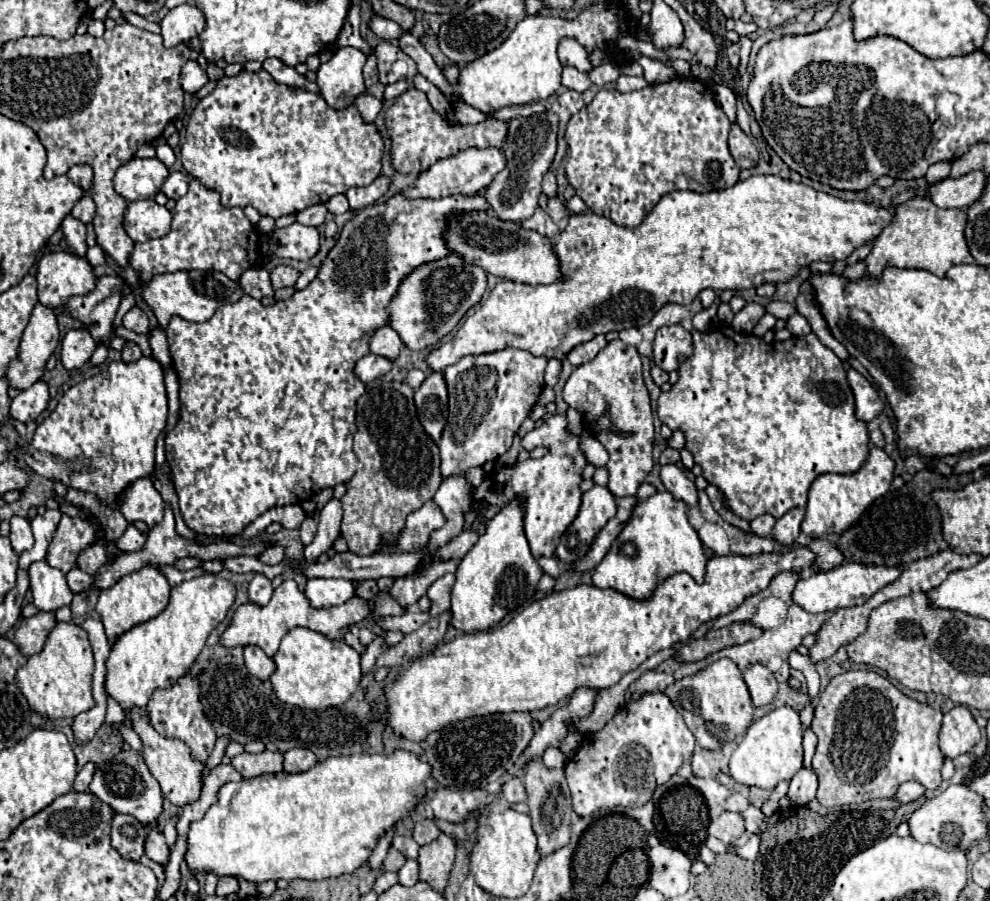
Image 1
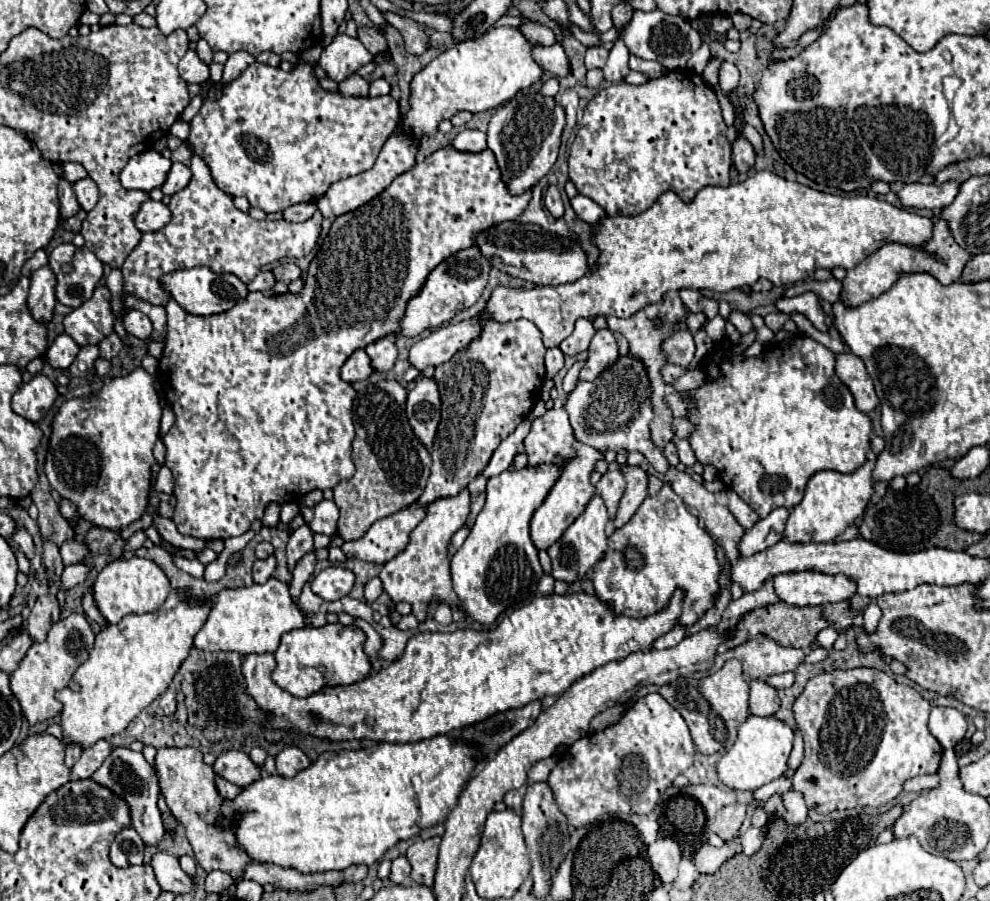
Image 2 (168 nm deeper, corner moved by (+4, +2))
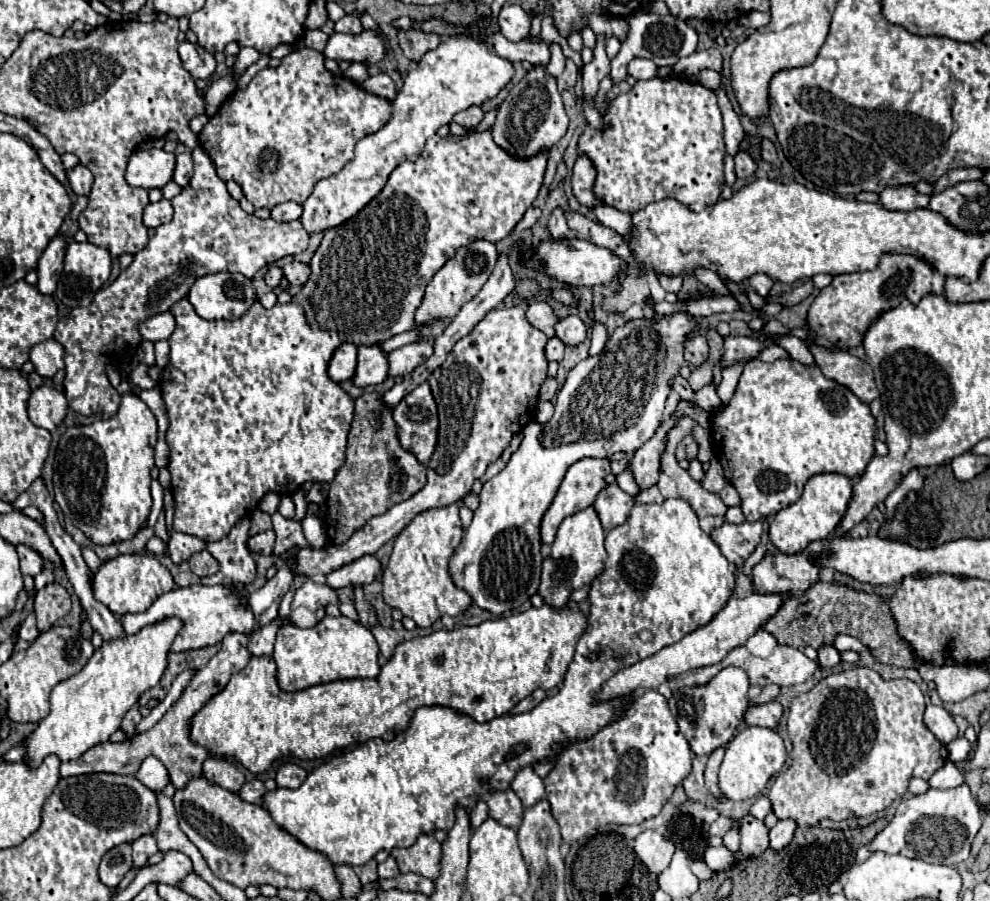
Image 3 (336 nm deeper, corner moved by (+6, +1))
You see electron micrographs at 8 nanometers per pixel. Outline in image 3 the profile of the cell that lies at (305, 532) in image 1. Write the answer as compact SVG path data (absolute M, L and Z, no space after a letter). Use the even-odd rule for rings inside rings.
M288 558L284 562L284 566L276 572L274 578L270 578L258 592L254 592L254 594L248 596L250 610L254 612L254 618L258 622L258 628L266 626L268 622L272 622L278 616L280 600L290 590L290 584L294 580L294 576L290 572L292 570L292 564L294 564L294 558Z

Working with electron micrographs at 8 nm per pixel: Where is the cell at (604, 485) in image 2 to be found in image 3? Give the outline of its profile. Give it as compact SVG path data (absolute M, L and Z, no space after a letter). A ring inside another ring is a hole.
M610 484L608 488L604 488L594 502L594 510L606 532L616 526L622 526L622 522L626 522L626 518L630 516L632 506L634 498L622 492L618 484Z

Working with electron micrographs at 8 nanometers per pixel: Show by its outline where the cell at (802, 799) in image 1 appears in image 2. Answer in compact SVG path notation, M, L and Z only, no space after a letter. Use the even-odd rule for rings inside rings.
M786 791L782 795L782 801L784 801L784 819L786 823L802 823L806 817L808 817L808 807L804 803L804 795L802 793L796 793L796 791Z

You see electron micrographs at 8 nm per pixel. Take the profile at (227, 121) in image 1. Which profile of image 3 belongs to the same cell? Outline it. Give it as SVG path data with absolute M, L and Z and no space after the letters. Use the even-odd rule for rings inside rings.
M304 48L284 56L278 68L260 70L248 88L236 90L198 134L198 144L210 154L218 176L222 180L236 180L254 208L272 208L288 200L302 204L314 184L340 172L354 156L356 142L366 134L378 132L390 116L390 100L366 92L346 76L334 76L324 68L324 56L320 52Z

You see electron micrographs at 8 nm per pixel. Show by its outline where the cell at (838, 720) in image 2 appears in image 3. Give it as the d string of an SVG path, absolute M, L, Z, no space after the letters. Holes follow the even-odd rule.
M852 668L852 670L844 670L840 674L832 674L824 680L820 680L812 690L800 694L792 706L790 706L790 714L788 714L788 736L792 740L792 766L780 774L776 778L776 782L772 784L770 788L770 802L772 802L772 810L774 814L778 816L778 820L786 820L786 818L792 818L800 828L806 828L806 826L816 826L822 818L830 818L830 820L848 820L848 818L860 818L860 816L870 816L870 814L876 814L884 808L888 808L896 798L904 796L908 792L908 782L910 778L918 776L918 778L924 778L928 780L938 768L944 766L944 762L948 760L948 750L946 746L936 740L936 736L926 728L926 724L922 722L922 714L924 714L924 708L926 708L926 702L924 702L924 694L922 690L916 686L916 682L912 680L882 680L874 670L870 668Z

